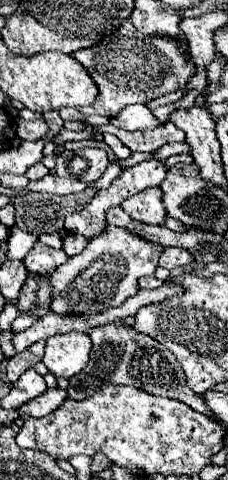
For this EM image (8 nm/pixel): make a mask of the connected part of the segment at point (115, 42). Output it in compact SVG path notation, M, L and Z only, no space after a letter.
M123 20L123 24L117 28L115 34L103 38L91 48L77 50L73 58L85 66L85 70L91 74L91 78L97 84L97 98L91 106L83 108L61 108L59 114L63 120L79 120L85 122L87 116L99 114L107 118L115 118L125 106L147 102L153 98L159 98L163 94L175 92L179 84L187 84L189 78L195 74L195 66L189 62L187 54L187 40L173 38L173 36L153 36L153 34L141 34L131 20Z

